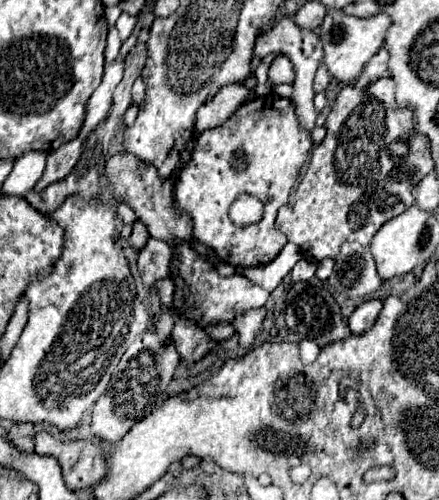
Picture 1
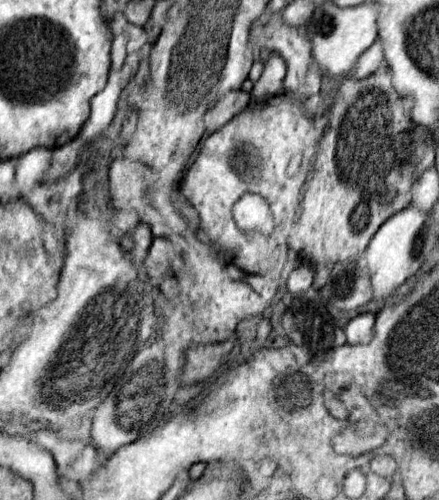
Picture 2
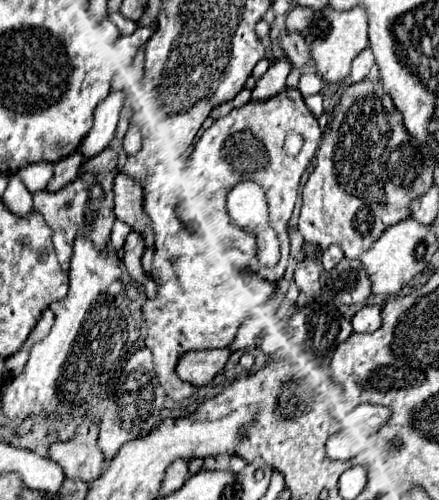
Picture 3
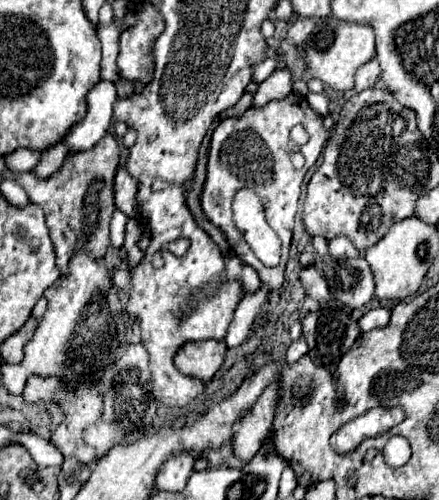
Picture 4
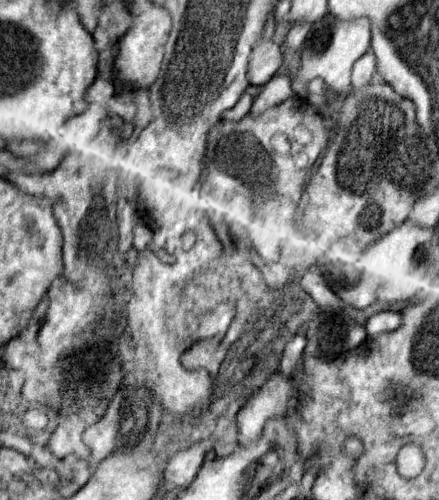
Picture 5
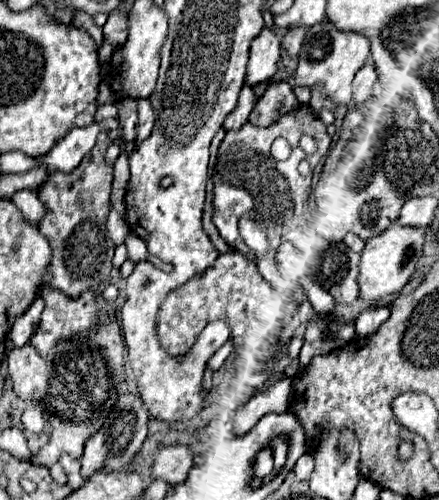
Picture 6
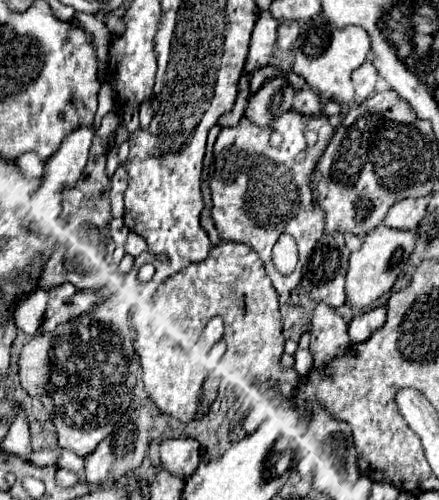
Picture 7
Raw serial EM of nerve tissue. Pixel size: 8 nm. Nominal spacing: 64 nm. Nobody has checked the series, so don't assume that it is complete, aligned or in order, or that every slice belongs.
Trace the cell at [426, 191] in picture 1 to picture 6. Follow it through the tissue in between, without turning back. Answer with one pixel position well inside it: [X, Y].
[419, 213]

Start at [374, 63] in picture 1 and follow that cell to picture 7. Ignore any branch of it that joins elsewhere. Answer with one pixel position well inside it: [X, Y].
[364, 79]

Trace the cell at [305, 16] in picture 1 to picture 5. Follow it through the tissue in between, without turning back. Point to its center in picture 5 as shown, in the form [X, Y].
[296, 37]

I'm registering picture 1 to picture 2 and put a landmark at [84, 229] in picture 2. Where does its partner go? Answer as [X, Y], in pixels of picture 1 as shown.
[79, 224]

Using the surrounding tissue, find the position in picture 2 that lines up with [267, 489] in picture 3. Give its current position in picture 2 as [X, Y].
[273, 477]

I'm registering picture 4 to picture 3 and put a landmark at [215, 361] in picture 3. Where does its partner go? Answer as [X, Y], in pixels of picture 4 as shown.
[214, 355]

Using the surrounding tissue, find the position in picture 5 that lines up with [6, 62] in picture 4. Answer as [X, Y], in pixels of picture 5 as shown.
[0, 65]

